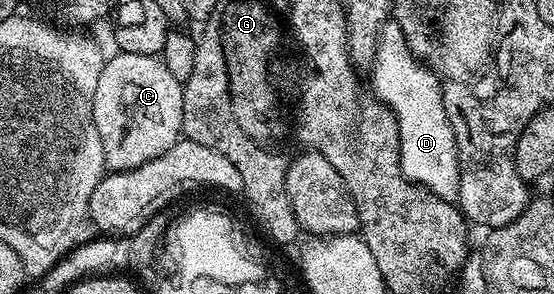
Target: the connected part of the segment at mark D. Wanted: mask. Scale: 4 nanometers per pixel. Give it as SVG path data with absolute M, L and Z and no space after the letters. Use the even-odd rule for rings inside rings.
M390 20L383 24L377 41L375 60L371 67L373 73L373 90L378 102L388 106L389 111L395 116L399 128L399 148L401 149L401 170L410 182L419 186L425 186L435 196L451 203L457 202L459 192L459 172L461 169L457 164L457 145L453 129L449 123L449 117L443 104L441 95L441 81L426 63L414 54L409 46L406 31L401 31L401 26L396 20Z

